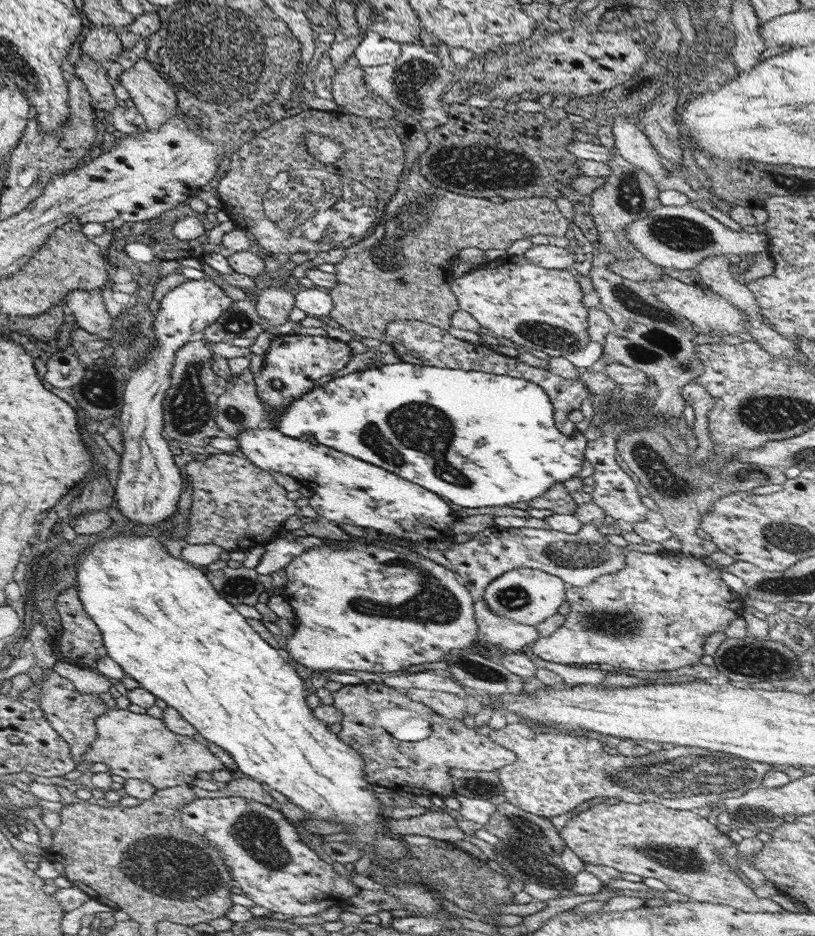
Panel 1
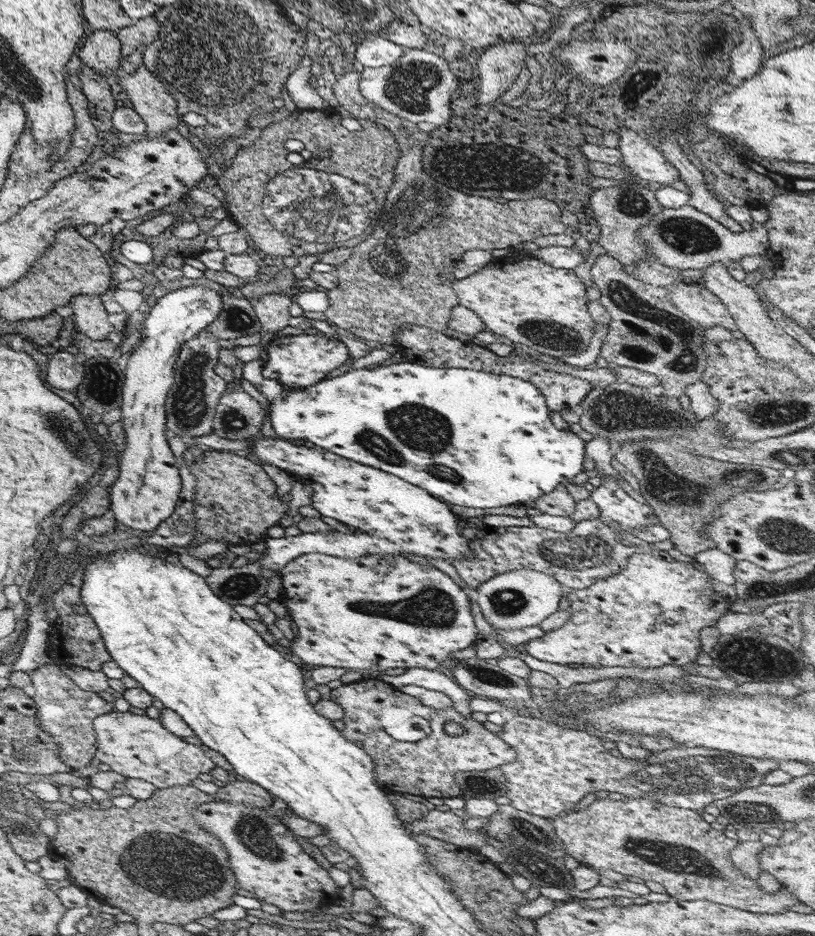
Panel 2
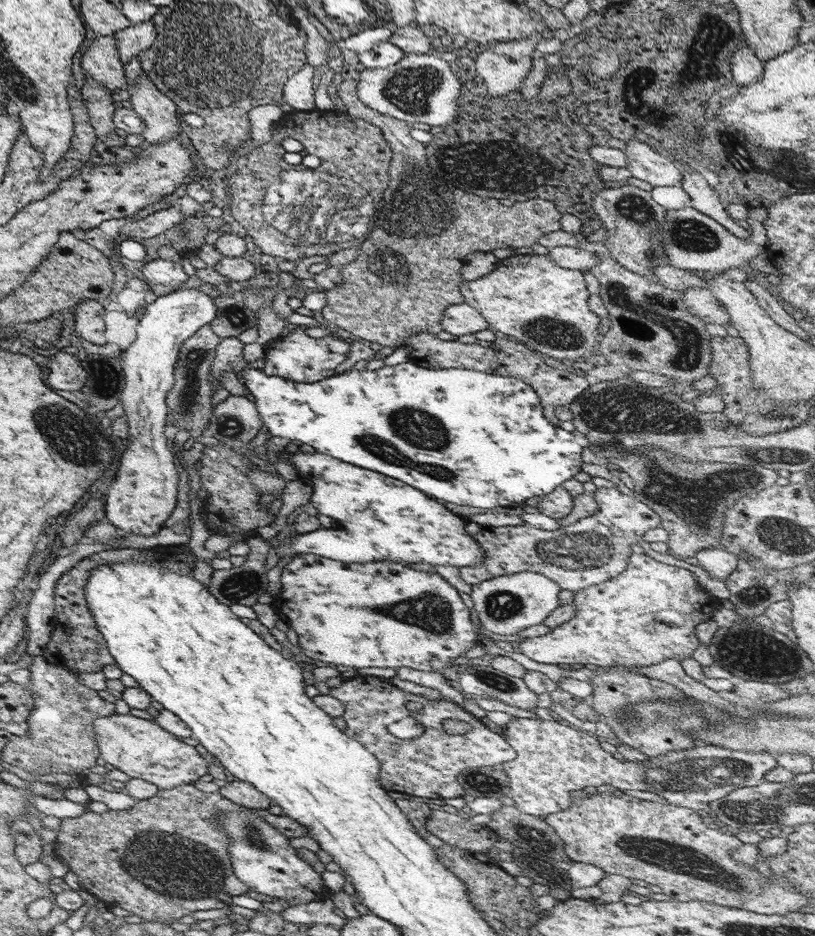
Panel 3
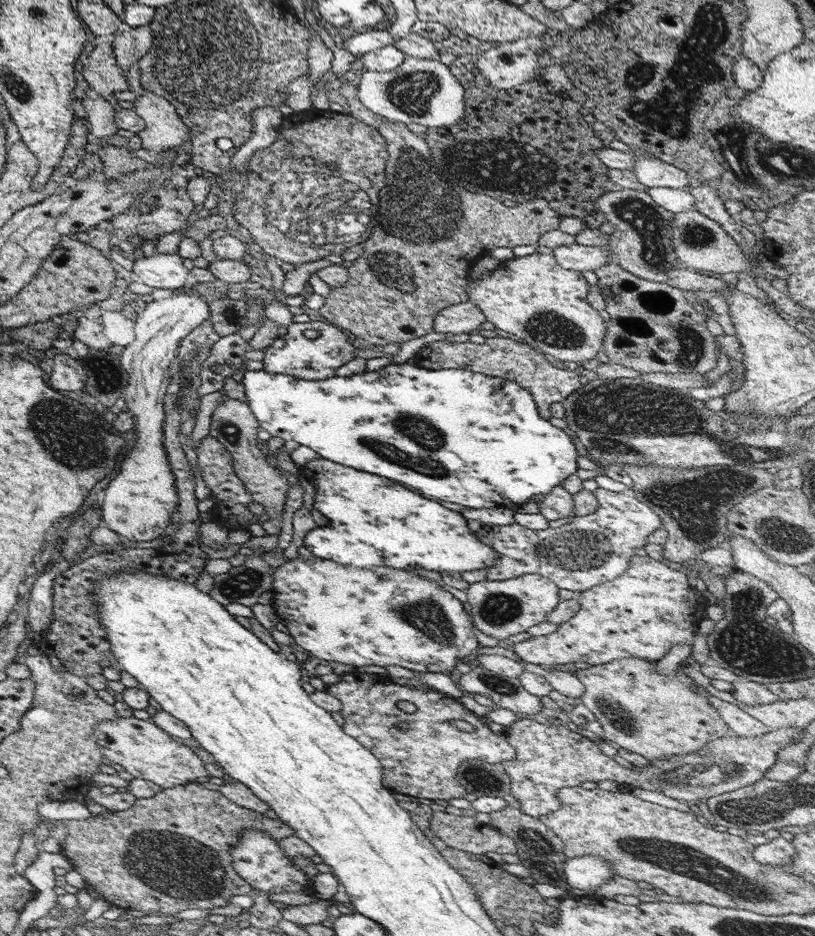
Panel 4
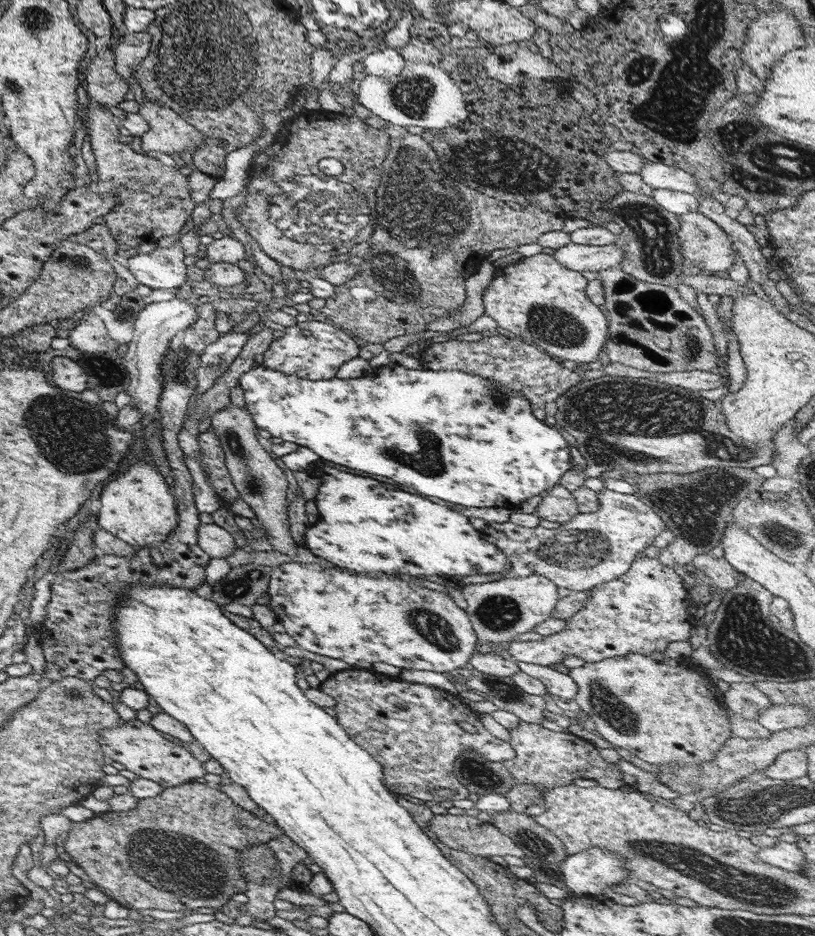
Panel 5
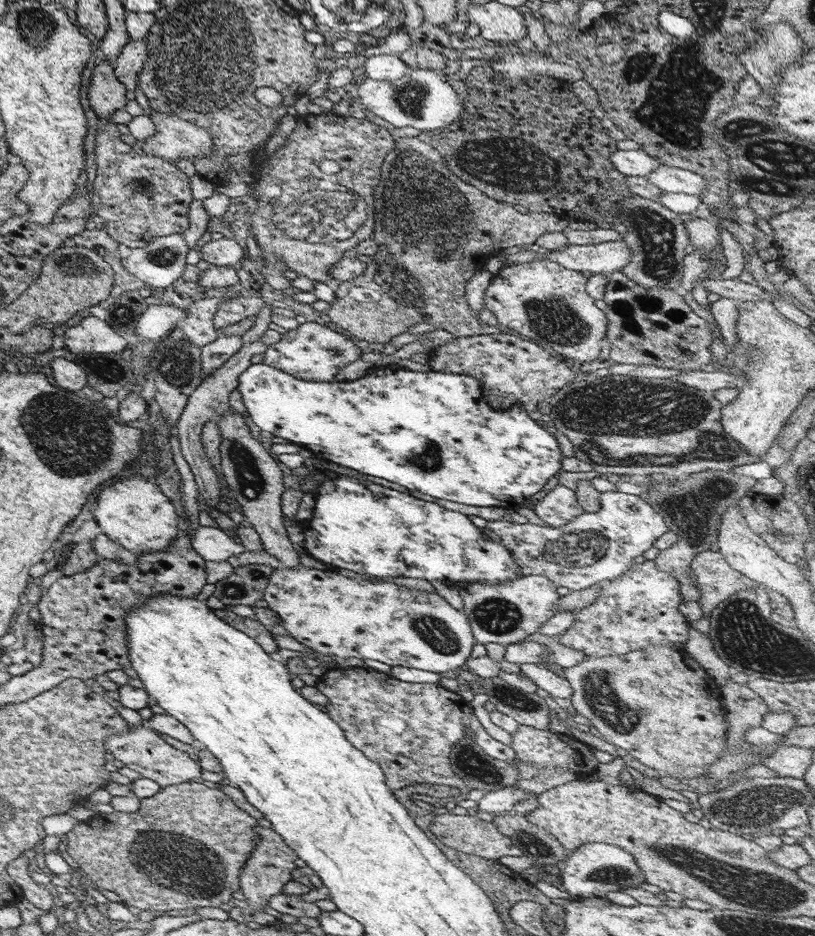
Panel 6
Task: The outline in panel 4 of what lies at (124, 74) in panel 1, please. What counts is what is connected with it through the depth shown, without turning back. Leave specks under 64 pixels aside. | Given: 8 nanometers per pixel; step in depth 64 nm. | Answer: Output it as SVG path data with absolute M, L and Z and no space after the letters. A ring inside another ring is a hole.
M143 89L139 96L135 96L132 101L132 110L136 115L139 115L144 122L143 130L140 130L136 135L141 139L141 147L149 150L167 150L181 146L183 140L190 140L190 130L183 122L173 105L169 101L162 99L161 96Z

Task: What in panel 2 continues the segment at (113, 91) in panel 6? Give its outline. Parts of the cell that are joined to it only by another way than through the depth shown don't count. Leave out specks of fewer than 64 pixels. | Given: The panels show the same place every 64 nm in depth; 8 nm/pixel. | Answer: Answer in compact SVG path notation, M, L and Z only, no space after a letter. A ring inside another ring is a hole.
M94 29L79 49L79 59L83 65L95 70L103 78L109 75L118 78L122 58L121 43L117 32Z

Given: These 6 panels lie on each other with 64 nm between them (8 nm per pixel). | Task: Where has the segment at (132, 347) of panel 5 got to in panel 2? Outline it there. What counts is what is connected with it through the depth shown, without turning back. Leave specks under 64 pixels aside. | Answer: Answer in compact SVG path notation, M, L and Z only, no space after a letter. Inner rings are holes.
M190 285L165 293L149 306L141 328L143 340L137 344L123 371L120 400L120 424L124 447L117 452L119 473L109 486L109 513L113 520L130 529L153 532L175 508L181 481L172 449L164 437L166 413L164 401L173 384L173 367L181 345L213 322L221 312L221 296L201 285Z

